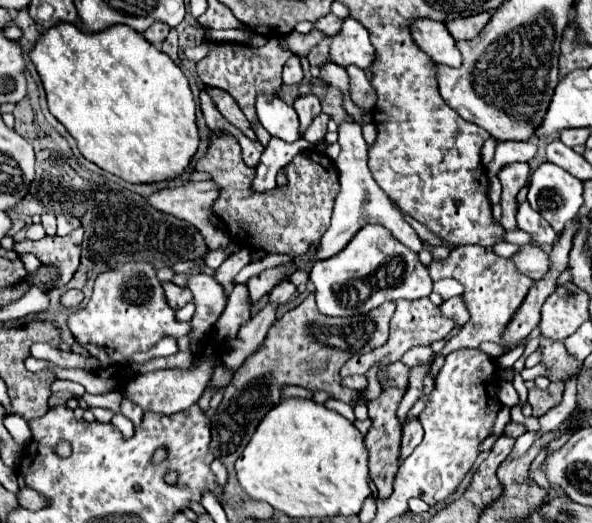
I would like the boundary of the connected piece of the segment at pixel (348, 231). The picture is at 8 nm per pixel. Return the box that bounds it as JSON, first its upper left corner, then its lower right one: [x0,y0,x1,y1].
[314,120,422,260]

